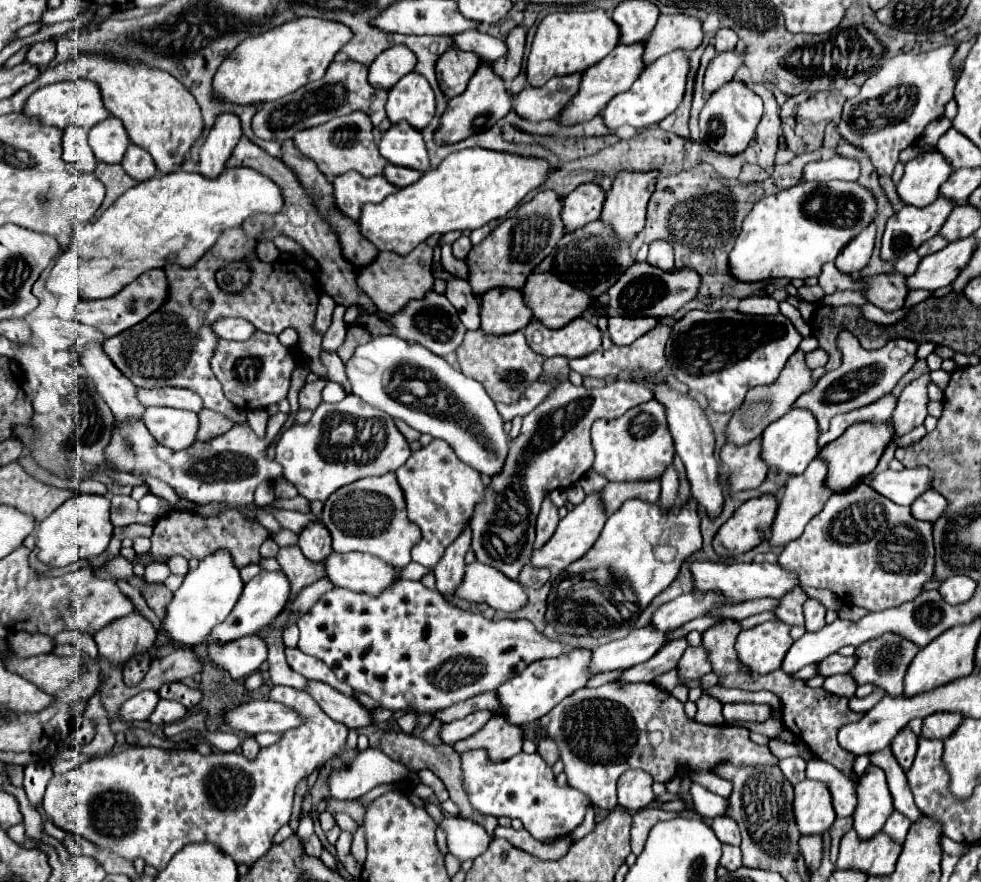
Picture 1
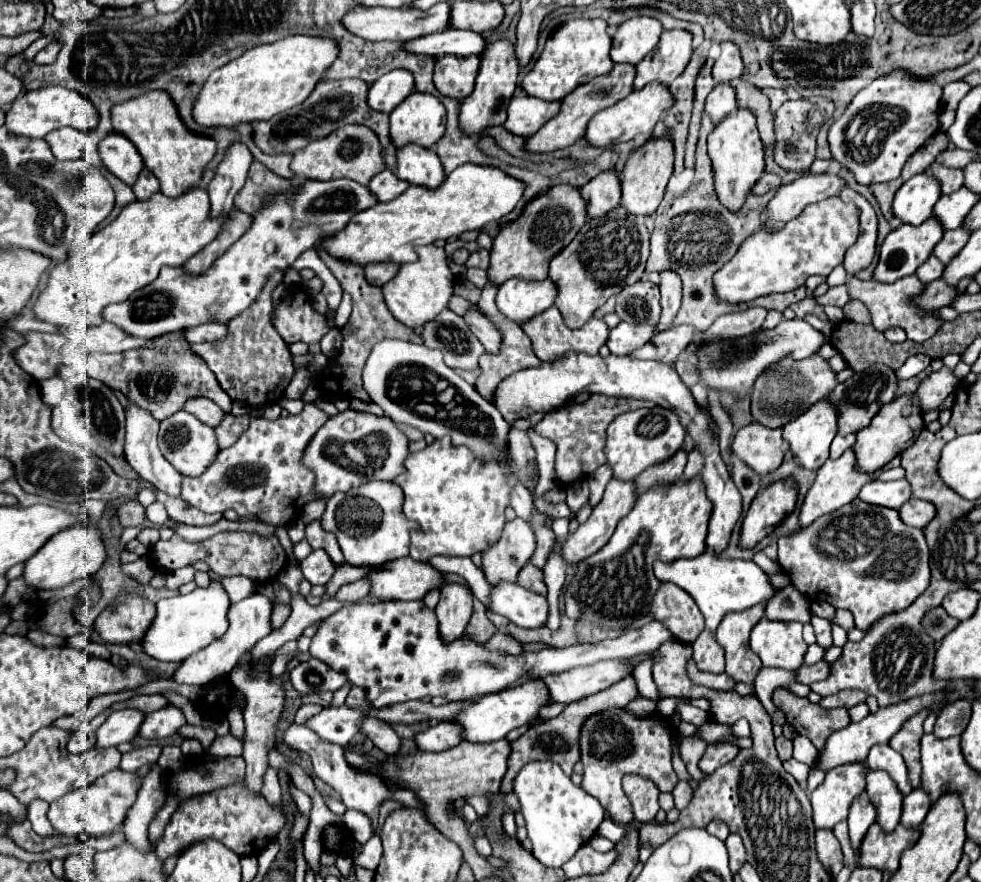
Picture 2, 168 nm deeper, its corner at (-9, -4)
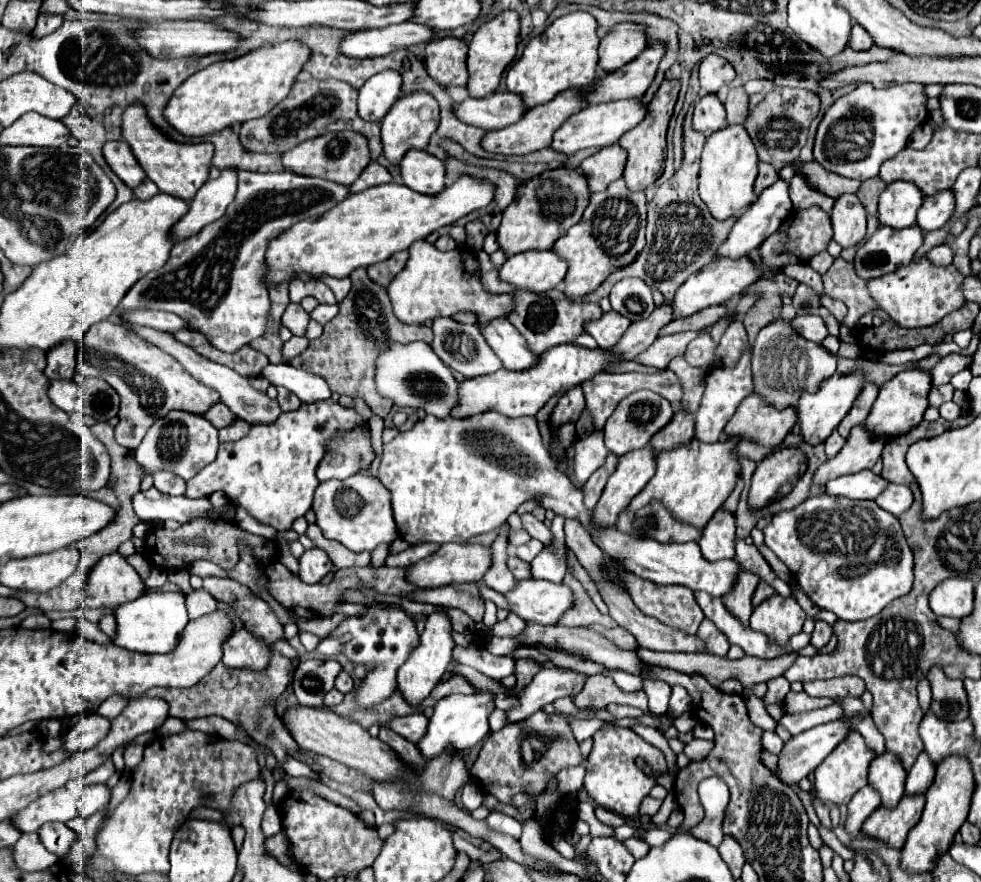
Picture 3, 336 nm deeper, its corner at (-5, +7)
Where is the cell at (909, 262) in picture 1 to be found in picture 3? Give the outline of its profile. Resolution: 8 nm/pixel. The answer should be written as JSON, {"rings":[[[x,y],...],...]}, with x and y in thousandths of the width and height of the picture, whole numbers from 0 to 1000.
{"rings":[[[956,278],[956,280],[948,282],[948,285],[944,287],[944,291],[948,294],[950,300],[956,300],[956,303],[970,298],[970,285],[968,285],[964,278]]]}

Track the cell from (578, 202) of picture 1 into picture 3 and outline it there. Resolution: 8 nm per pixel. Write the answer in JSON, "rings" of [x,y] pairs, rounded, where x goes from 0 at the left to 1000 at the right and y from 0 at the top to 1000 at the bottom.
{"rings":[[[622,164],[599,178],[591,192],[599,205],[601,219],[614,219],[620,210],[634,201],[634,192],[638,185],[638,173],[632,164]]]}

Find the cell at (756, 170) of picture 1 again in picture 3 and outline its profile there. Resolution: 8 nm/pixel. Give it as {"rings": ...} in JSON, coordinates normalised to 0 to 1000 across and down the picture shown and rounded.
{"rings":[[[775,185],[775,196],[773,196],[773,203],[769,207],[769,219],[777,219],[781,212],[785,212],[787,207],[793,205],[793,194],[787,192],[787,187],[783,185]]]}

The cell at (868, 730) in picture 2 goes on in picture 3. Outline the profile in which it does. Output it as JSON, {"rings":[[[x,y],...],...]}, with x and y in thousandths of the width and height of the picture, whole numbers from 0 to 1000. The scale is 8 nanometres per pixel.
{"rings":[[[854,815],[807,836],[801,840],[799,854],[795,854],[793,879],[799,881],[803,890],[813,888],[818,881],[828,876],[869,829],[871,827],[862,815]]]}

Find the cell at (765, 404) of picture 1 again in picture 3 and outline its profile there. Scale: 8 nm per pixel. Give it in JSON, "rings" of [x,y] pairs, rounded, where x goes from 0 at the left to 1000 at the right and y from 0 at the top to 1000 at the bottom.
{"rings":[[[793,362],[777,371],[771,382],[771,389],[767,393],[767,423],[769,423],[769,446],[775,448],[779,455],[787,457],[795,466],[805,459],[811,459],[818,446],[832,446],[832,441],[836,441],[836,437],[852,423],[852,402],[848,402],[844,396],[840,396],[834,389],[820,387],[809,373],[803,371],[801,362]]]}

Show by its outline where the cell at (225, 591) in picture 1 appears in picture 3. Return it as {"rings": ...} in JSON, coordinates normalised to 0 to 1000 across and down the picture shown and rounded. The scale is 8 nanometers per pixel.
{"rings":[[[151,668],[139,684],[124,686],[122,690],[118,690],[116,697],[120,706],[116,729],[120,734],[141,740],[173,740],[175,736],[179,736],[186,715],[194,704],[190,693],[190,675],[186,670],[163,670],[163,668]]]}

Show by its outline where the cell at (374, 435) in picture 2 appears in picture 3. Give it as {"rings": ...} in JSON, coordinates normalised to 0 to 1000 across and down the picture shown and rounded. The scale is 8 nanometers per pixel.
{"rings":[[[365,482],[363,486],[347,489],[338,495],[330,520],[324,527],[324,543],[353,543],[363,536],[377,536],[377,527],[383,520],[383,511],[379,507],[377,484]]]}

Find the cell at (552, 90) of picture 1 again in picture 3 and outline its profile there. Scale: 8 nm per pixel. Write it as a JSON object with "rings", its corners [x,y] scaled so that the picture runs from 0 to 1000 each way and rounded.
{"rings":[[[502,105],[493,112],[473,112],[465,121],[465,130],[469,137],[477,142],[485,142],[491,146],[514,146],[534,133],[538,121],[534,119],[532,108],[528,105]]]}

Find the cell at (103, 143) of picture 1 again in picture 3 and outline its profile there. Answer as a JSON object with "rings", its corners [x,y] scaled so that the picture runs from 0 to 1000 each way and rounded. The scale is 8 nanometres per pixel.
{"rings":[[[108,160],[106,164],[106,178],[114,194],[128,207],[133,214],[137,214],[147,201],[147,192],[139,183],[137,173],[133,171],[133,164],[128,160]]]}

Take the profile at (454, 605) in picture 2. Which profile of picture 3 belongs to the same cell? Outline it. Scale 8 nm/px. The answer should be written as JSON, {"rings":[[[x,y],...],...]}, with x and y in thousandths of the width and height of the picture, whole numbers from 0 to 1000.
{"rings":[[[446,688],[440,697],[436,697],[434,711],[432,711],[432,715],[428,720],[428,724],[430,724],[428,734],[408,756],[408,763],[406,763],[406,783],[414,790],[416,797],[420,797],[420,799],[428,797],[449,774],[451,765],[455,763],[455,754],[461,747],[461,738],[465,734],[465,729],[461,724],[461,718],[463,718],[463,713],[461,713],[461,704],[459,704],[459,700],[455,695],[455,688]]]}

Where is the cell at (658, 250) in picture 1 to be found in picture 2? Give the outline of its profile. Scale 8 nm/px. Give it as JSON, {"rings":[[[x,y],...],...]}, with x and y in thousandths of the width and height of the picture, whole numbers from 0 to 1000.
{"rings":[[[677,306],[673,308],[675,322],[673,322],[673,347],[675,347],[675,356],[671,367],[667,370],[669,376],[675,376],[679,372],[685,370],[691,349],[693,349],[693,340],[695,340],[695,322],[693,322],[693,313],[687,306]]]}

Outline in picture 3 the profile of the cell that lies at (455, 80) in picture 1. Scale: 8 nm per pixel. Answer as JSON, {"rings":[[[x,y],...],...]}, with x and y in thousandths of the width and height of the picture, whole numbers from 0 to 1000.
{"rings":[[[453,42],[446,46],[438,46],[434,51],[432,74],[436,85],[453,99],[475,96],[477,80],[475,80],[475,65],[477,65],[477,49],[465,42]]]}

